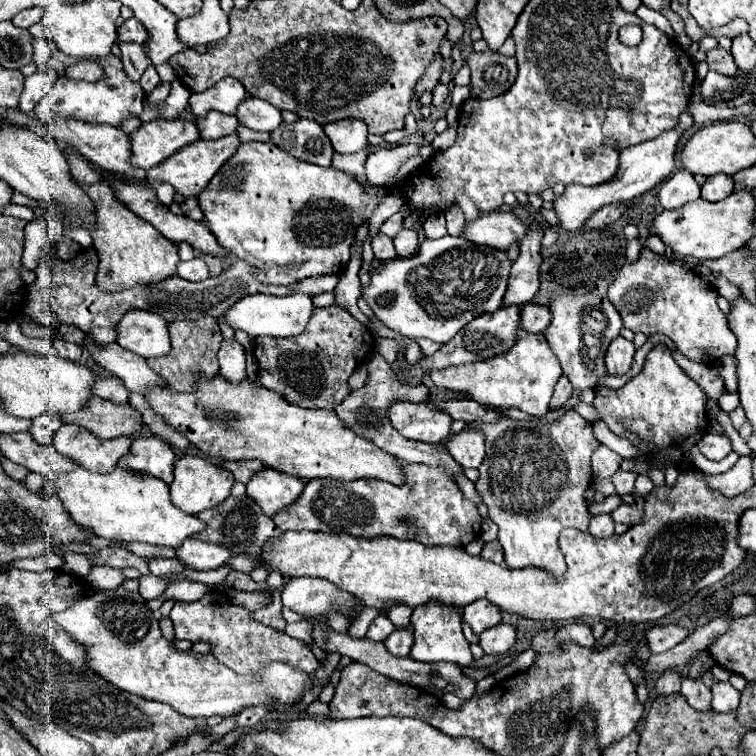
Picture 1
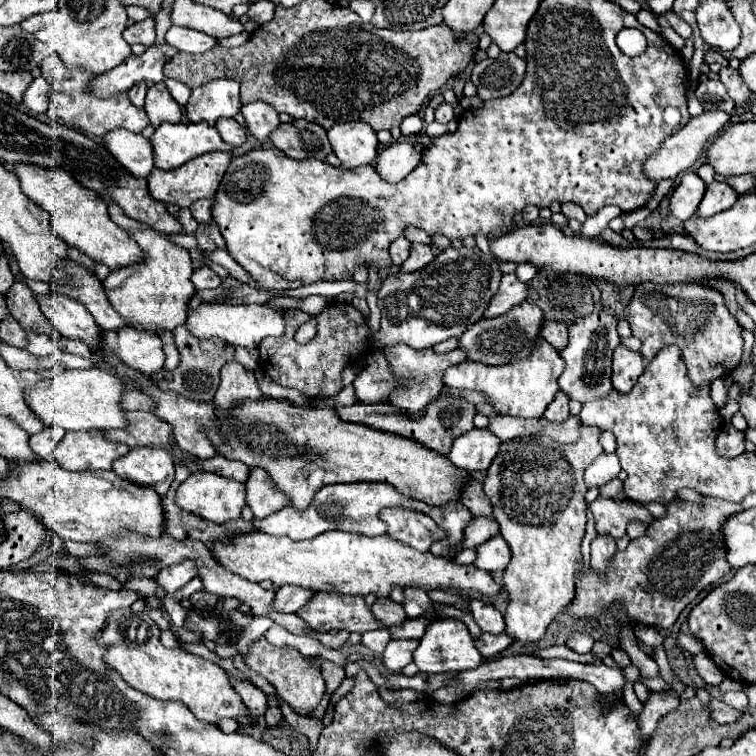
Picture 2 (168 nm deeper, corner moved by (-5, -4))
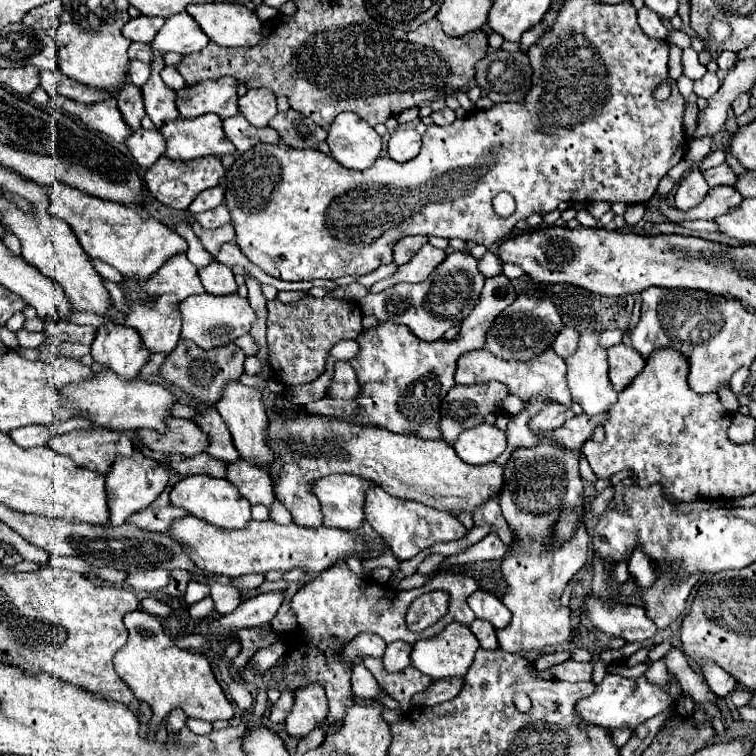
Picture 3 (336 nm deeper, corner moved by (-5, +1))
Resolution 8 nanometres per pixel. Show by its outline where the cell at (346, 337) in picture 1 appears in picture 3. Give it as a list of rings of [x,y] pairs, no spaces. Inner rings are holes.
[[[305,296],[297,302],[283,304],[279,300],[267,302],[267,346],[273,378],[285,386],[309,382],[325,372],[325,358],[329,350],[341,340],[355,340],[361,332],[361,310],[347,300]]]

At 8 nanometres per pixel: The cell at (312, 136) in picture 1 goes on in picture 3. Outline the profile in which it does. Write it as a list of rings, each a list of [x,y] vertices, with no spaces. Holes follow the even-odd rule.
[[[291,108],[287,112],[277,112],[269,126],[275,128],[281,142],[291,148],[317,148],[317,144],[327,138],[327,132],[321,126]]]

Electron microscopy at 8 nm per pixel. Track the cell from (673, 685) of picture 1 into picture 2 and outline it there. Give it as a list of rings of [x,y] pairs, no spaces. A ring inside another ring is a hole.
[[[673,689],[657,691],[657,693],[653,691],[653,693],[649,695],[649,699],[647,699],[647,703],[643,705],[643,711],[641,711],[641,715],[639,715],[639,725],[641,725],[641,737],[643,737],[643,741],[647,741],[647,739],[651,737],[651,733],[655,731],[659,719],[661,719],[665,713],[677,709],[679,699],[681,699],[681,695],[679,695],[677,691],[673,691]]]

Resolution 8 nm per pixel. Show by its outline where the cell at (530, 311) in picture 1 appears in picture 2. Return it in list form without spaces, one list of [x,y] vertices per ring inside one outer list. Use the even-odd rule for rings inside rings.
[[[545,319],[545,325],[541,327],[541,337],[547,339],[555,349],[563,349],[567,345],[567,325],[565,323],[559,323],[559,321],[551,321],[551,319]]]

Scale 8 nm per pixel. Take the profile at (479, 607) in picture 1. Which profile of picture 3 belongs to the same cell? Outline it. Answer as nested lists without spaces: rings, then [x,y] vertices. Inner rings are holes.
[[[473,592],[467,600],[469,608],[475,612],[477,618],[489,620],[495,628],[505,628],[511,620],[511,612],[501,604],[501,600],[489,592]]]

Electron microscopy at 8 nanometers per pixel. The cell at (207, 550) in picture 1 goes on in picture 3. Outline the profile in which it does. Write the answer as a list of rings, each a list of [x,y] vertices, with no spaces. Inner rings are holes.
[[[153,568],[153,570],[141,570],[141,572],[129,572],[127,574],[127,586],[133,590],[143,590],[143,592],[151,592],[151,590],[161,590],[165,588],[169,582],[169,572],[161,570],[161,568]]]

